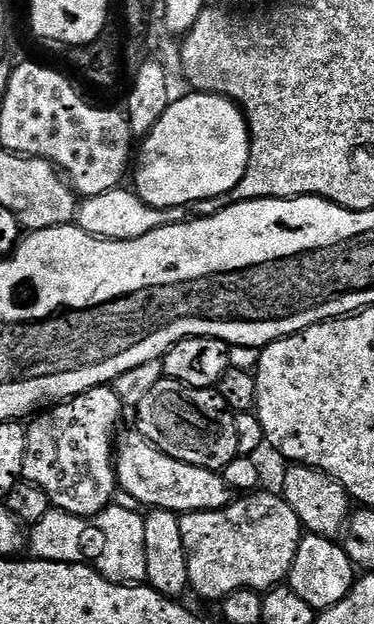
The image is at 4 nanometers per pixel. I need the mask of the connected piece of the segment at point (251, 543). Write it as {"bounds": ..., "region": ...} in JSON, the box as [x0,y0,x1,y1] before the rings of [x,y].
{"bounds":[183,491,297,603],"region":[[[255,491],[250,495],[243,495],[240,499],[232,500],[225,509],[216,509],[209,513],[197,513],[190,519],[183,521],[183,538],[187,548],[187,566],[191,589],[201,596],[208,597],[215,603],[222,602],[233,591],[238,589],[270,590],[288,580],[291,564],[295,558],[297,544],[296,534],[291,534],[291,525],[283,517],[295,517],[293,507],[283,500],[282,496],[264,491]]]}

